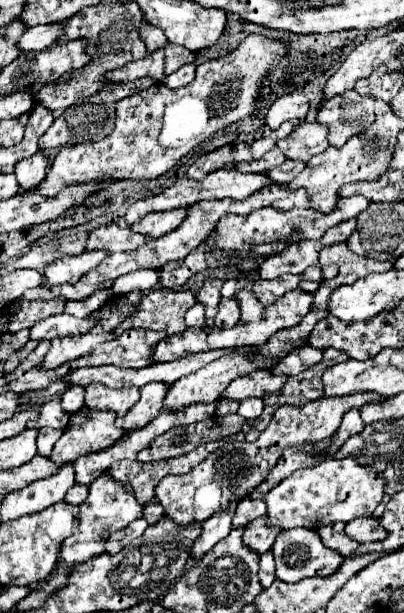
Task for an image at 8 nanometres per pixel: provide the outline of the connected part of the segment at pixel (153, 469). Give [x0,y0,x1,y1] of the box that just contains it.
[108,443,220,505]

